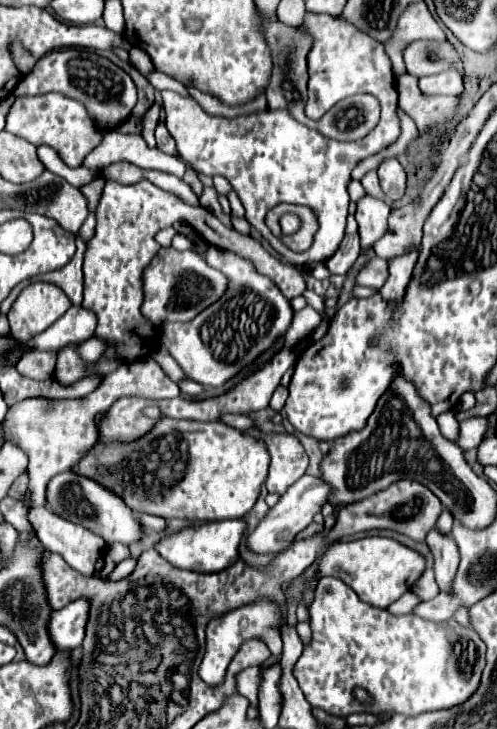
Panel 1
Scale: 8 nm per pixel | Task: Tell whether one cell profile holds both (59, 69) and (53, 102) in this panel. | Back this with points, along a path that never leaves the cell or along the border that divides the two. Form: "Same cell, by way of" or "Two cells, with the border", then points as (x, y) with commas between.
Two cells, with the border (16, 99), (58, 92), (66, 95), (66, 97), (81, 101), (86, 106), (86, 109), (89, 110), (90, 117)

